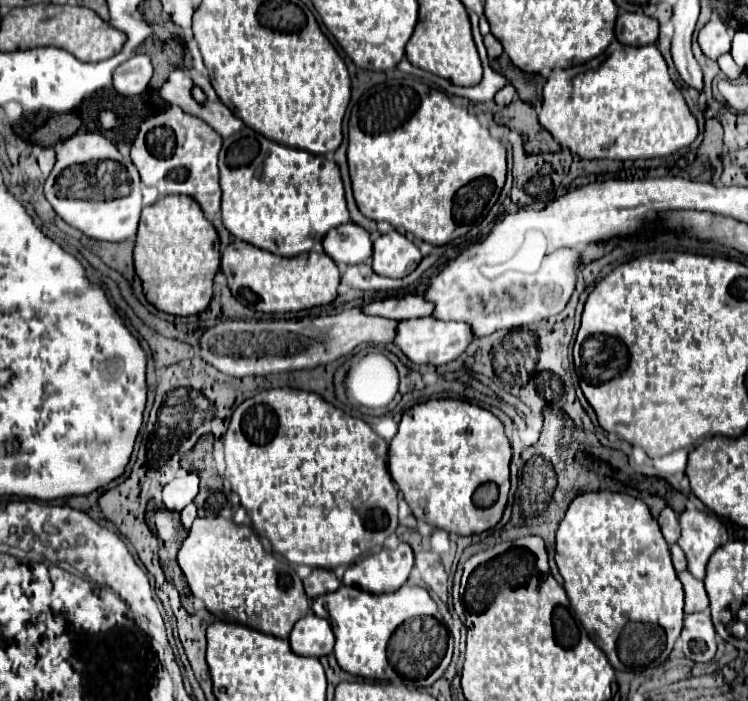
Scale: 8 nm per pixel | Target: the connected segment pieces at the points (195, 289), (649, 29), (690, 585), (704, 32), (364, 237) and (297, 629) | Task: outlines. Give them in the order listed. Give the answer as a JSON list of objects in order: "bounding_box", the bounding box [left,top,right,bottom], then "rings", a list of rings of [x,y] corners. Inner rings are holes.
[{"bounding_box":[134,196,220,316],"rings":[[[164,196],[152,206],[146,206],[142,210],[140,226],[138,226],[138,238],[136,238],[136,248],[134,248],[134,268],[136,274],[142,280],[146,300],[154,304],[160,312],[166,314],[176,314],[176,316],[192,316],[200,314],[210,306],[212,300],[212,286],[214,278],[220,270],[220,240],[218,232],[208,222],[198,206],[190,196]]]},{"bounding_box":[616,14,658,46],"rings":[[[620,14],[616,20],[616,40],[628,46],[646,46],[658,40],[658,20],[644,14]]]},{"bounding_box":[678,572,708,612],"rings":[[[680,572],[678,574],[682,586],[684,586],[684,592],[686,592],[686,606],[684,606],[684,612],[702,612],[708,608],[708,596],[706,596],[706,590],[704,590],[704,582],[696,580],[690,572]]]},{"bounding_box":[698,18,732,60],"rings":[[[712,18],[698,32],[698,44],[700,44],[702,52],[708,58],[716,60],[718,56],[730,52],[730,48],[732,48],[732,36],[730,36],[730,32],[728,32],[728,28],[724,26],[722,20]]]},{"bounding_box":[322,222,372,264],"rings":[[[354,222],[330,230],[330,234],[326,234],[322,240],[322,246],[324,252],[334,258],[334,262],[362,264],[372,258],[370,234]]]},{"bounding_box":[290,614,334,656],"rings":[[[308,614],[300,618],[290,632],[290,646],[302,656],[326,656],[334,648],[334,632],[324,618]]]}]

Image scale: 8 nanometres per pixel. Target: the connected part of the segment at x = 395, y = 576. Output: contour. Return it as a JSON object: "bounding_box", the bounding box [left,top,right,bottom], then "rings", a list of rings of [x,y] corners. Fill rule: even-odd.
{"bounding_box":[342,542,414,594],"rings":[[[400,542],[398,548],[382,548],[378,554],[372,554],[344,572],[342,582],[346,586],[356,586],[360,590],[382,594],[398,590],[414,566],[414,552],[406,542]]]}

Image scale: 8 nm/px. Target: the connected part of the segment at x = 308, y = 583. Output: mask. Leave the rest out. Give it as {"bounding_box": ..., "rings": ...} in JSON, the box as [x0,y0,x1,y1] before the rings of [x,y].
{"bounding_box":[304,568,340,598],"rings":[[[314,568],[312,574],[304,580],[304,588],[306,594],[316,598],[318,594],[326,594],[326,592],[334,592],[340,586],[340,580],[336,578],[336,574],[332,570],[318,570]]]}

